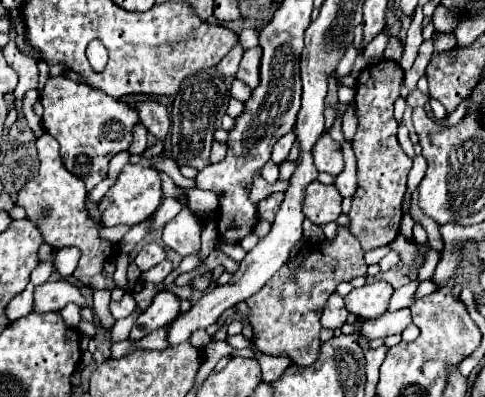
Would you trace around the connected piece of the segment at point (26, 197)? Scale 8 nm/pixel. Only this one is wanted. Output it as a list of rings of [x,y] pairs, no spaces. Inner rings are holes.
[[[44,133],[38,141],[38,157],[40,157],[40,173],[36,179],[32,179],[30,183],[26,183],[18,197],[16,197],[16,205],[26,209],[26,215],[34,221],[40,223],[40,231],[44,235],[44,241],[52,247],[52,249],[62,249],[62,247],[78,247],[82,251],[82,257],[78,261],[78,267],[74,271],[74,277],[86,285],[92,285],[94,289],[114,289],[116,283],[112,277],[102,277],[104,271],[104,263],[108,259],[112,259],[118,251],[116,245],[110,241],[104,241],[100,237],[100,229],[102,225],[96,223],[94,219],[90,219],[88,211],[86,211],[86,187],[82,183],[82,179],[78,179],[76,175],[72,175],[62,159],[60,159],[60,151],[58,151],[58,143],[56,139],[52,139],[52,135]],[[44,209],[50,209],[48,215],[44,215]]]

